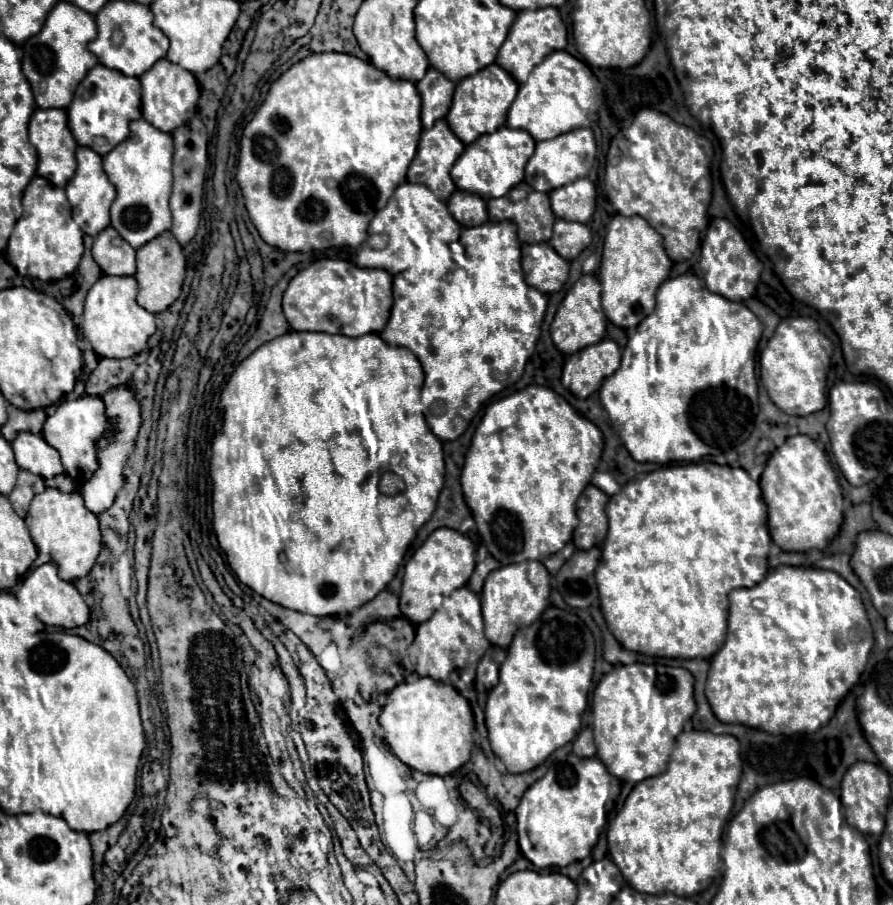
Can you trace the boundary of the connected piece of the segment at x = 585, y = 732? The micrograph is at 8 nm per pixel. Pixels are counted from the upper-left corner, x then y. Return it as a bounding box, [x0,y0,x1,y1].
[573,728,595,758]

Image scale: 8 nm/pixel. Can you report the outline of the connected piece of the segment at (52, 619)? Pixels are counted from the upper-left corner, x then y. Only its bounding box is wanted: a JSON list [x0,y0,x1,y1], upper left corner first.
[17,562,89,628]

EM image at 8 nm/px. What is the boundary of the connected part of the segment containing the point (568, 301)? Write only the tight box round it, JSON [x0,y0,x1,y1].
[551,274,605,354]

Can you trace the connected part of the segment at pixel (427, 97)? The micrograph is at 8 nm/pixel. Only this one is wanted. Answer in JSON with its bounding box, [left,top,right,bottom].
[417,68,455,128]

